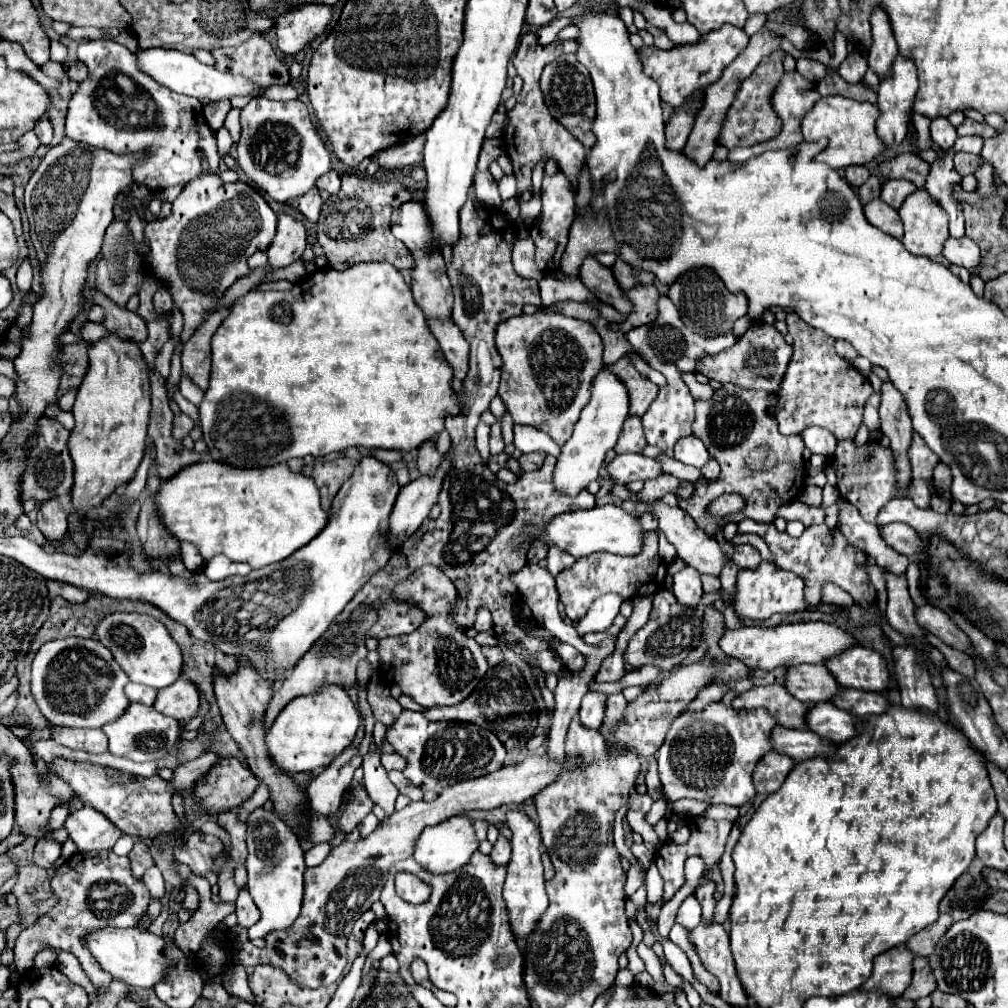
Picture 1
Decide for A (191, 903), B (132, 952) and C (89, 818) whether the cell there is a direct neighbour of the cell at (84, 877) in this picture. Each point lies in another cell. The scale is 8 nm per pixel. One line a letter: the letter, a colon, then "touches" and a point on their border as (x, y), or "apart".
A: apart
B: touches (92, 954)
C: touches (95, 851)

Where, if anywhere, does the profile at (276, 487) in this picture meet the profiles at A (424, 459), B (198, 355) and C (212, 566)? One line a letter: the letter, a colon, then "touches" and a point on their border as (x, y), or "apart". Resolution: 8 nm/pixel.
A: apart
B: apart
C: touches (231, 560)

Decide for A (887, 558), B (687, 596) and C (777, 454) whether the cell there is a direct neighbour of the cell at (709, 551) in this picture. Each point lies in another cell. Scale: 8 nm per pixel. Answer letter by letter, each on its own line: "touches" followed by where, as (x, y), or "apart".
A: apart
B: touches (694, 568)
C: touches (695, 522)

